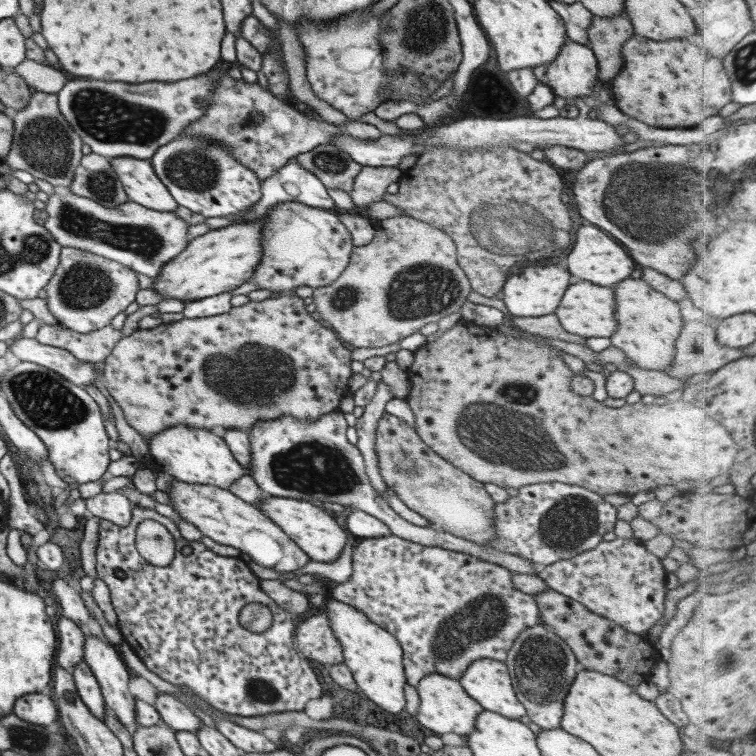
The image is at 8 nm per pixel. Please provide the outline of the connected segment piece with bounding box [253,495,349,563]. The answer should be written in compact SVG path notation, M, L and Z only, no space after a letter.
M263 497L255 505L273 524L276 524L311 561L330 563L338 558L349 532L338 524L328 511L320 505L302 500L274 497Z

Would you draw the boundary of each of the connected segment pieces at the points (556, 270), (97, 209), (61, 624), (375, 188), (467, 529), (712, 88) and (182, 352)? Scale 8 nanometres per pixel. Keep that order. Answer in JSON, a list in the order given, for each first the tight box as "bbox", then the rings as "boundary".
[{"bbox":[501,263,571,318],"boundary":[[[558,263],[546,266],[529,266],[520,269],[519,273],[512,273],[503,283],[501,300],[504,302],[507,312],[513,317],[535,318],[555,312],[559,307],[561,296],[570,285],[571,279],[568,270]]]},{"bbox":[41,187,189,279],"boundary":[[[56,187],[54,189],[45,202],[43,215],[47,218],[41,220],[41,224],[63,248],[73,247],[93,253],[107,260],[118,262],[139,274],[145,274],[151,279],[157,278],[161,267],[180,252],[183,252],[188,243],[187,228],[189,228],[189,224],[178,218],[174,211],[154,211],[131,201],[117,204],[113,208],[105,208],[88,198],[77,196],[68,187]]]},{"bbox":[55,617,84,673],"boundary":[[[60,617],[55,624],[56,649],[55,662],[68,673],[72,666],[83,659],[84,634],[80,628],[68,618]]]},{"bbox":[348,167,401,208],"boundary":[[[361,167],[354,178],[352,189],[348,192],[354,206],[361,208],[380,202],[387,185],[397,183],[401,173],[397,167]]]},{"bbox":[374,411,495,548],"boundary":[[[386,411],[379,417],[374,444],[383,482],[407,508],[443,532],[492,548],[490,540],[495,537],[492,506],[495,502],[480,482],[432,452],[413,428]]]},{"bbox":[608,34,734,129],"boundary":[[[633,34],[622,44],[622,59],[621,70],[608,80],[612,106],[647,126],[664,129],[701,127],[702,119],[707,120],[708,126],[711,116],[726,113],[734,100],[731,77],[723,62],[714,56],[709,47],[705,50],[698,47],[692,38],[657,42]]]},{"bbox":[100,293,352,445],"boundary":[[[285,293],[285,294],[276,294],[271,295],[270,297],[267,297],[266,299],[263,299],[261,301],[248,301],[247,303],[237,306],[237,308],[231,308],[229,312],[216,314],[215,316],[207,316],[207,317],[198,317],[195,319],[187,319],[183,318],[182,320],[179,320],[179,322],[169,322],[168,324],[159,324],[159,326],[155,326],[155,328],[149,328],[148,330],[141,330],[141,329],[135,329],[134,332],[130,336],[125,336],[117,343],[115,346],[113,346],[113,349],[111,350],[111,353],[103,360],[103,362],[100,364],[101,370],[103,372],[102,381],[105,389],[107,390],[109,396],[113,398],[113,400],[117,403],[117,406],[121,408],[121,412],[123,413],[124,419],[126,420],[126,423],[133,428],[133,430],[136,430],[145,440],[146,444],[148,445],[148,438],[151,435],[154,435],[156,432],[162,431],[164,428],[167,427],[174,427],[175,425],[185,425],[186,427],[195,427],[195,428],[202,428],[203,430],[211,430],[213,426],[222,426],[225,429],[239,429],[239,430],[245,430],[249,431],[250,426],[255,421],[264,421],[264,420],[273,420],[274,418],[280,417],[281,415],[289,415],[292,416],[292,418],[299,419],[299,420],[315,420],[318,418],[318,416],[327,414],[328,412],[337,410],[337,405],[339,404],[339,400],[341,400],[341,397],[348,392],[347,391],[347,381],[352,376],[351,368],[349,367],[349,364],[351,364],[351,352],[343,346],[342,341],[338,339],[337,336],[335,336],[335,331],[331,331],[329,328],[325,328],[325,326],[321,326],[319,322],[316,322],[311,318],[309,313],[305,310],[306,305],[303,303],[302,299],[300,297],[297,297],[297,295],[293,293]]]}]

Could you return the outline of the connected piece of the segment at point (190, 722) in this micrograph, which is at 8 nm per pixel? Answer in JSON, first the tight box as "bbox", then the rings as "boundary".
{"bbox":[152,693,203,734],"boundary":[[[159,693],[152,705],[161,720],[175,731],[195,734],[196,730],[203,725],[199,718],[189,711],[185,703],[178,701],[169,693]]]}

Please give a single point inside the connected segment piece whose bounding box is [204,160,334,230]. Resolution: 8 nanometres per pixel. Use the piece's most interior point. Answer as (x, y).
(291, 182)

